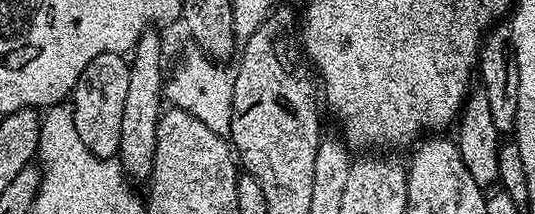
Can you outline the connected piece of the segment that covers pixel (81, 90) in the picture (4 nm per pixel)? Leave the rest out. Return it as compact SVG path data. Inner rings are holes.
M121 55L98 56L84 69L70 95L70 113L76 134L82 136L82 144L99 158L116 158L120 148L122 107L126 105L126 91L130 85L128 67L129 63Z

